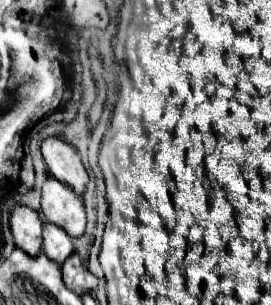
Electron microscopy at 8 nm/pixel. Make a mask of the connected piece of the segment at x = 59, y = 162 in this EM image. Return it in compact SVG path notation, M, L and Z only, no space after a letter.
M47 137L43 141L43 157L49 173L55 175L55 179L69 185L77 195L85 191L89 175L81 163L81 157L67 141L61 137Z

